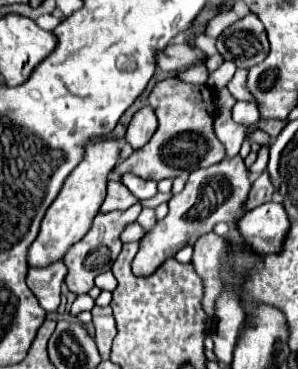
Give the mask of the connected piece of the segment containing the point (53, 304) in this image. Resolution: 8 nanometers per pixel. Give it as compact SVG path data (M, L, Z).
M55 261L47 267L29 267L27 287L35 293L39 305L45 311L55 311L59 307L59 295L65 275L67 275L67 267L63 261Z

